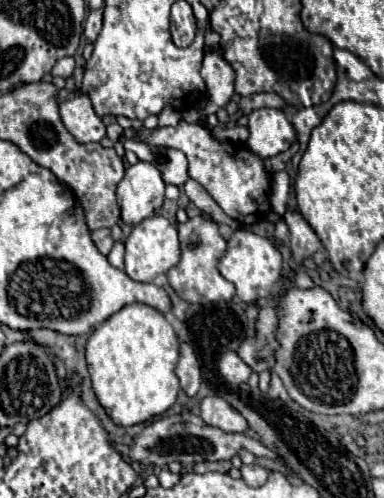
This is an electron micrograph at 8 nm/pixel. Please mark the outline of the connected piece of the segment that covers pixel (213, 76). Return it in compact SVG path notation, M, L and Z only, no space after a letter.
M208 32L206 34L206 46L210 46L212 52L204 56L200 74L202 74L202 78L206 82L206 90L208 90L210 101L202 111L193 109L184 112L182 120L188 123L200 124L211 130L213 127L206 122L206 117L218 112L220 108L224 108L228 104L230 96L234 94L234 70L222 58L218 34Z

